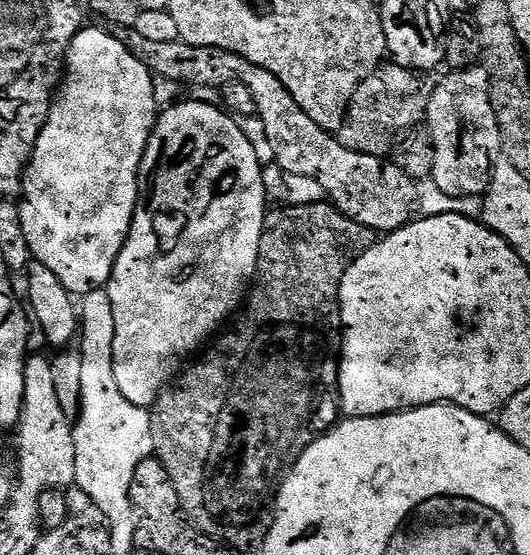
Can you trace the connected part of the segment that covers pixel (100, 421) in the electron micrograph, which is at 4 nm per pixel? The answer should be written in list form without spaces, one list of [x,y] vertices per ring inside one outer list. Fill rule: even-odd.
[[[106,289],[94,290],[81,298],[81,382],[79,384],[79,405],[81,409],[71,431],[73,448],[75,449],[75,481],[78,489],[87,493],[99,506],[99,511],[107,519],[112,531],[119,530],[123,521],[129,518],[127,488],[131,482],[137,464],[146,460],[152,453],[151,449],[151,416],[142,406],[134,406],[125,400],[113,380],[111,368],[111,348],[113,346],[113,310],[109,304]]]

